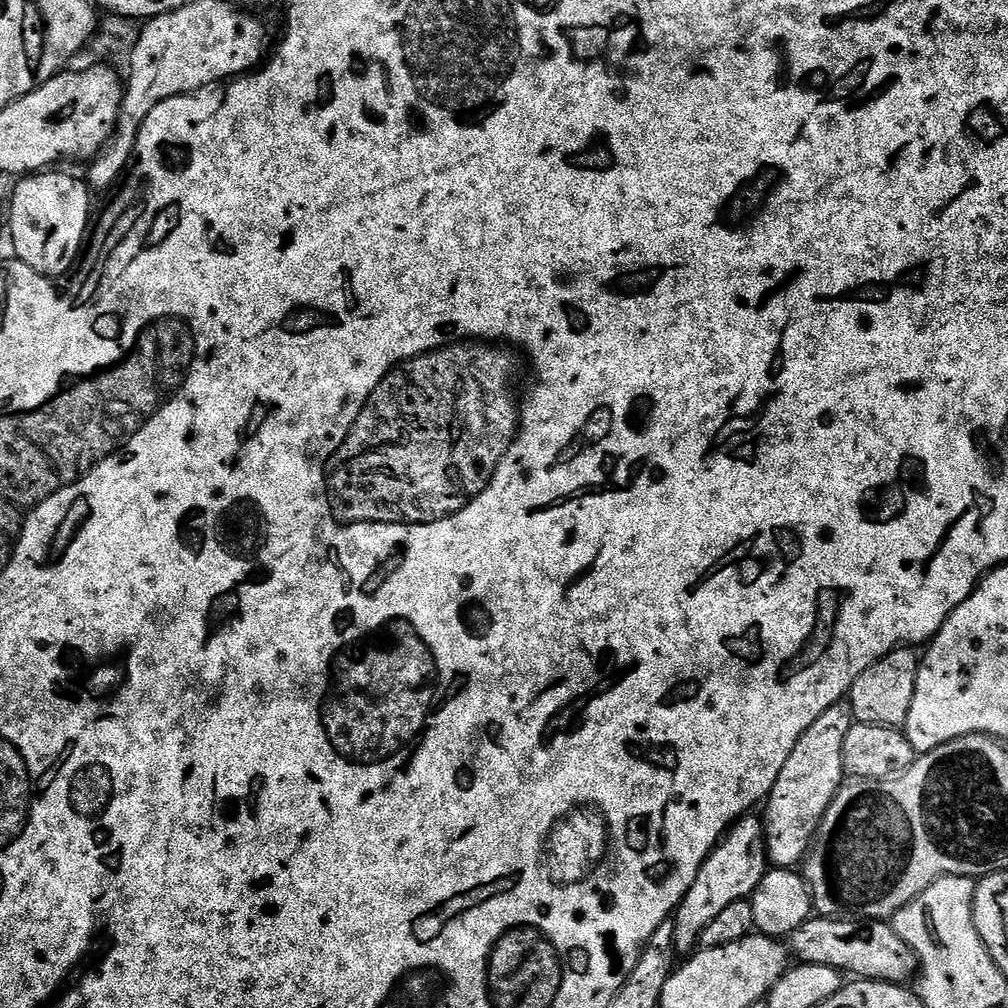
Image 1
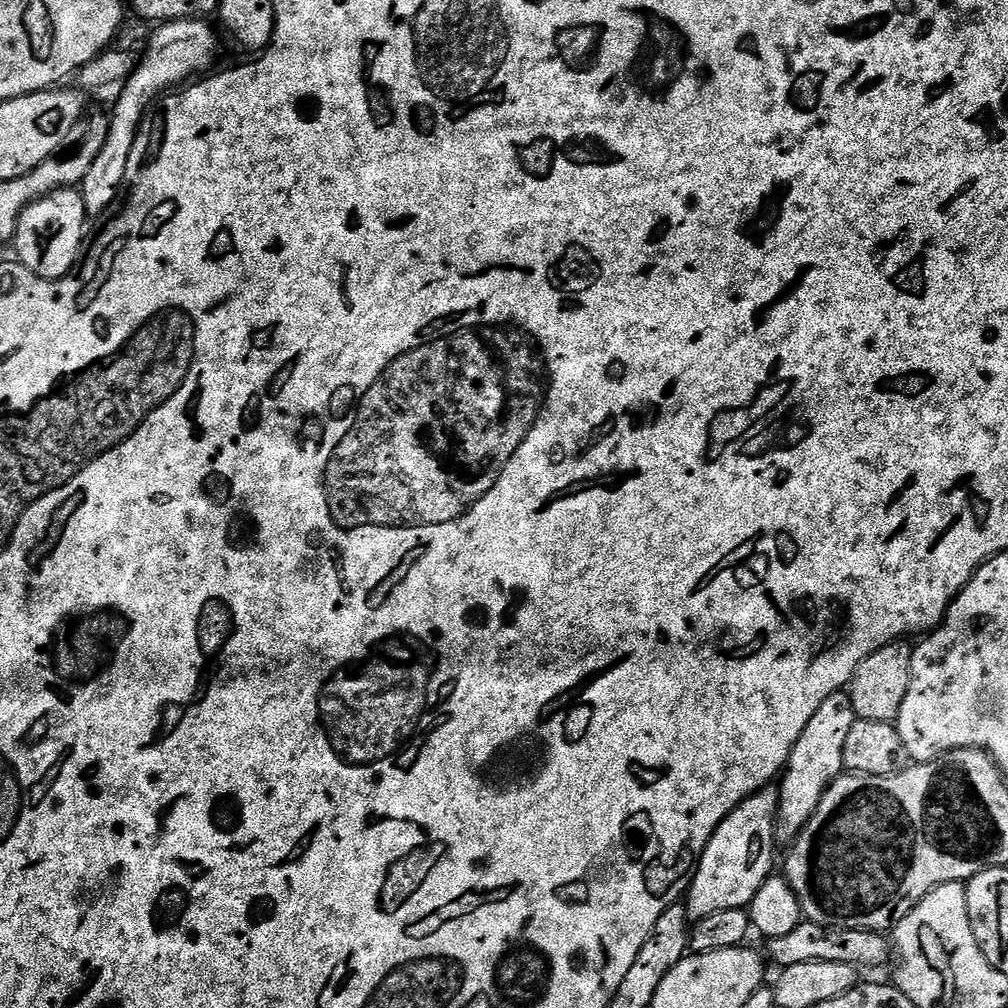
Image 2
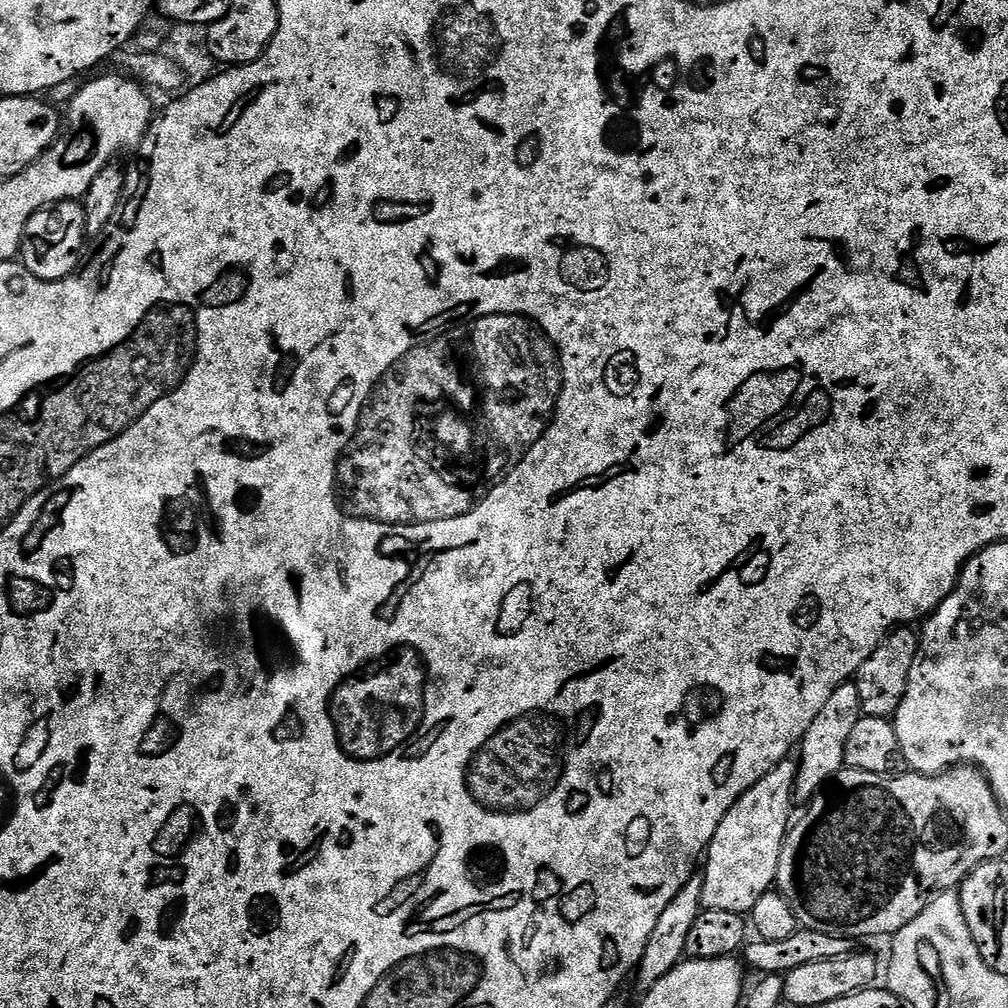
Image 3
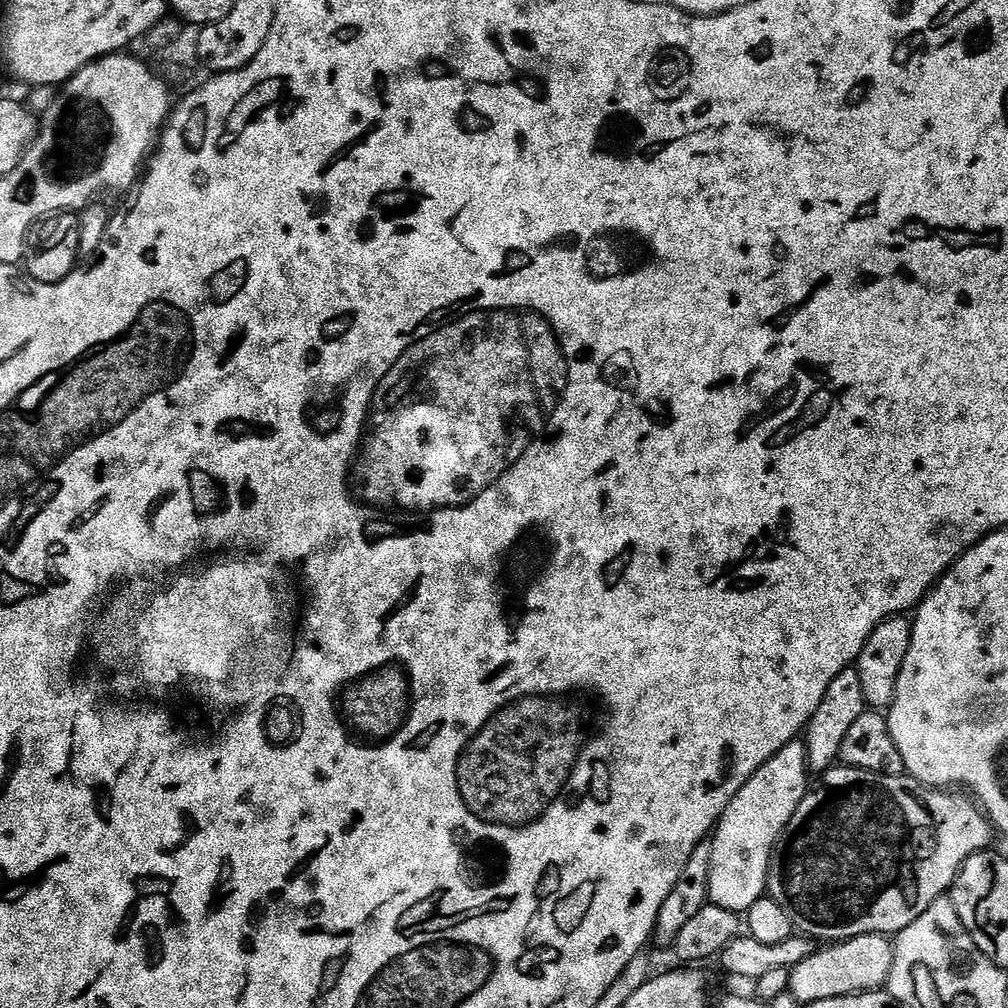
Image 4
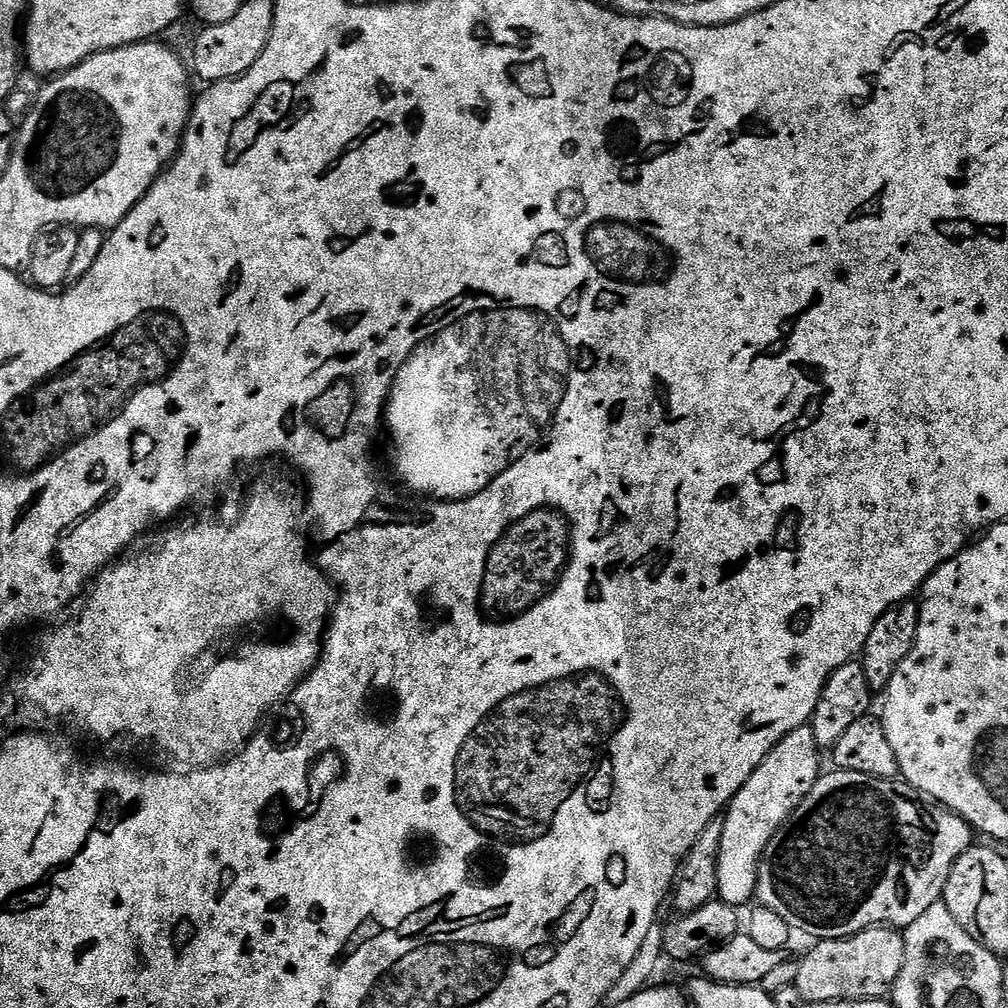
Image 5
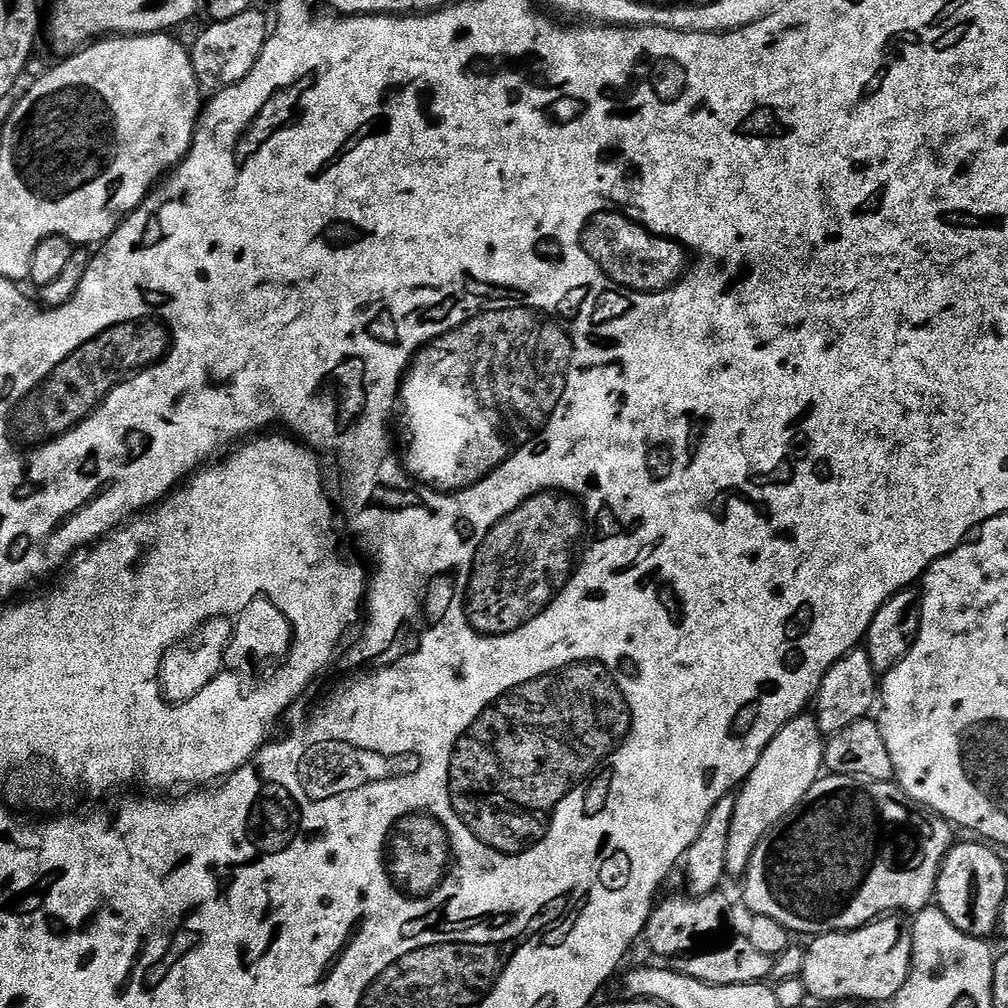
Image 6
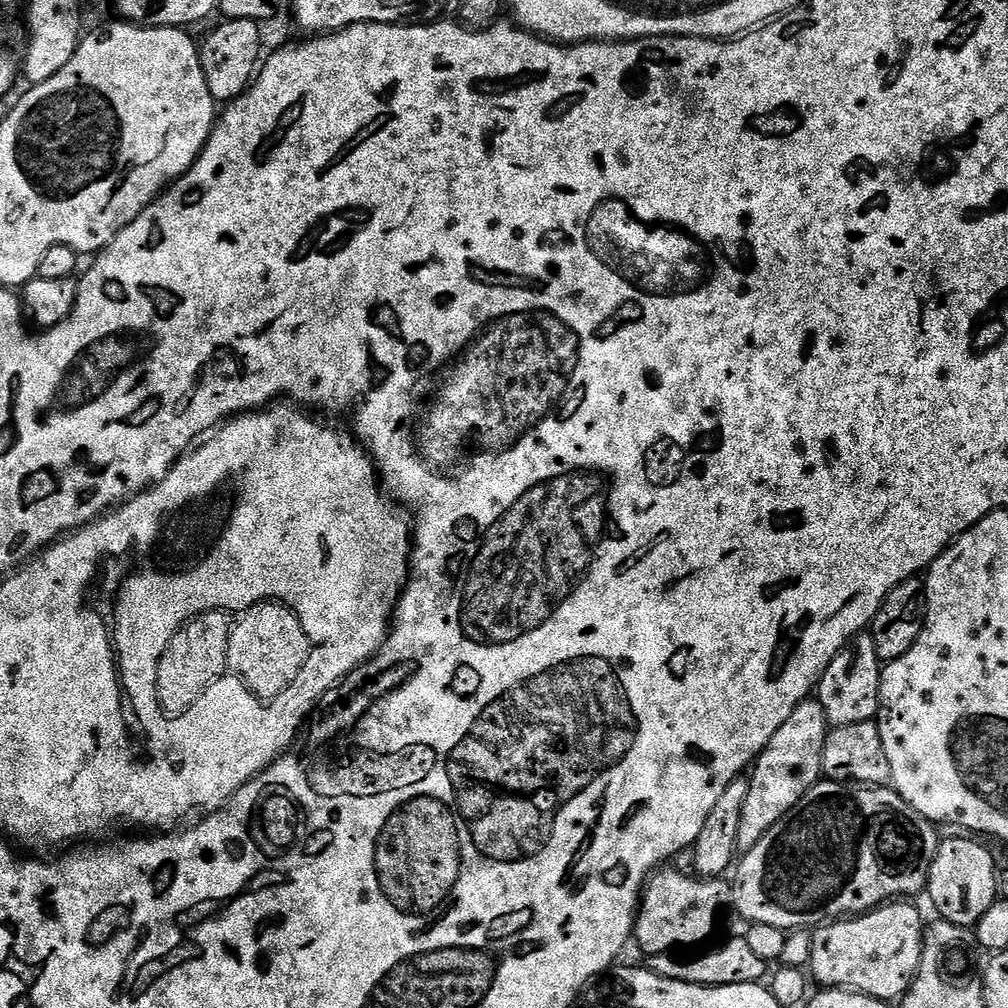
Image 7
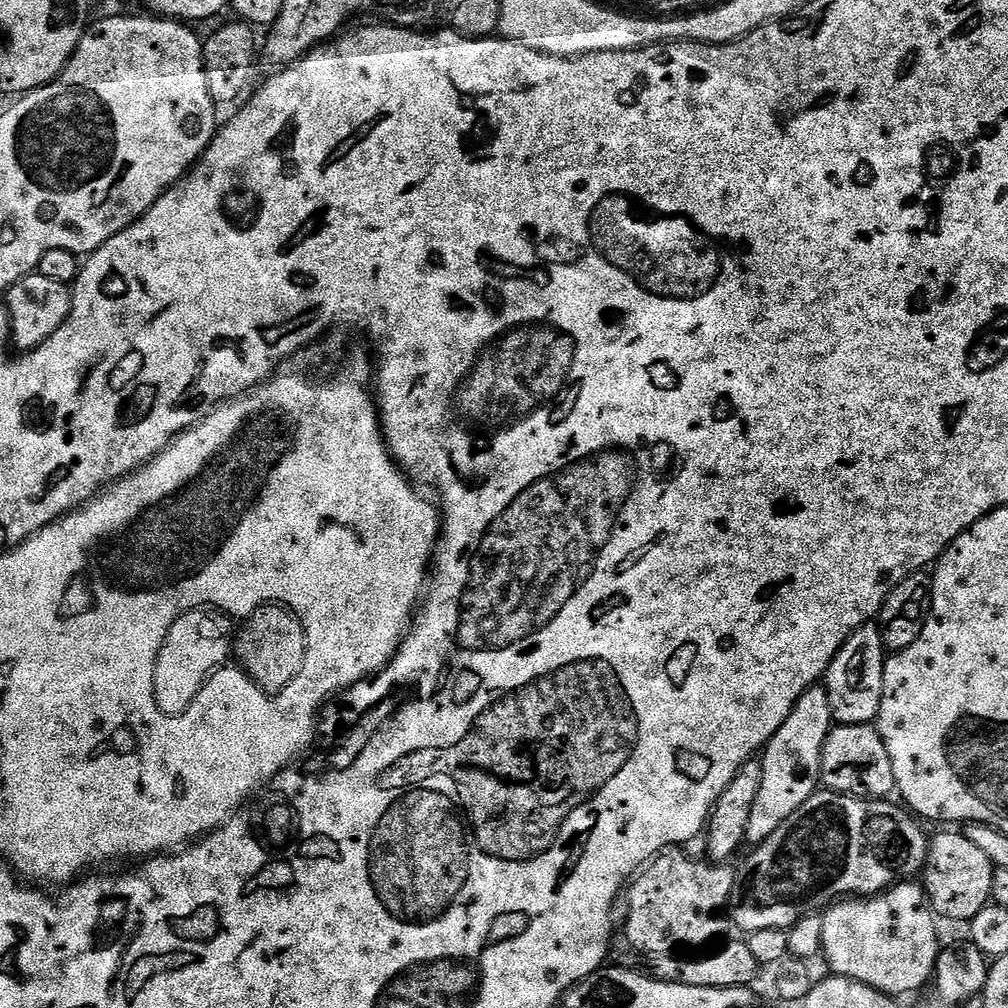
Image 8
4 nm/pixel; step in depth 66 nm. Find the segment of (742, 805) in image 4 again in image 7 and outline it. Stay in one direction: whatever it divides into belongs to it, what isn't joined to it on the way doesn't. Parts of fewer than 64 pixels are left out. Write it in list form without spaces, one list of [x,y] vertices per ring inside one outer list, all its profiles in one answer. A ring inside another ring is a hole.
[[[816,698],[803,700],[798,710],[794,710],[794,714],[782,722],[778,734],[770,738],[750,769],[750,794],[746,794],[746,806],[742,806],[738,849],[754,847],[764,837],[766,830],[770,830],[770,826],[777,824],[815,784],[820,783],[824,770],[822,754],[829,731],[826,710],[822,710]]]

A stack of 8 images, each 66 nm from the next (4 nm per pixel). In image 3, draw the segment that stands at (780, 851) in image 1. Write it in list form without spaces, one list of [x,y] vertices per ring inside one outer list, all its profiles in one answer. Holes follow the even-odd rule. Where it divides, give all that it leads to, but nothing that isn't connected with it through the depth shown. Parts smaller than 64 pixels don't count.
[[[849,682],[838,686],[834,694],[830,694],[826,706],[818,713],[818,718],[810,722],[810,730],[806,730],[804,739],[798,745],[798,767],[796,769],[796,794],[797,801],[811,801],[812,797],[845,767],[844,751],[846,738],[850,738],[850,730],[858,726],[862,715],[862,701],[858,698],[858,686]]]

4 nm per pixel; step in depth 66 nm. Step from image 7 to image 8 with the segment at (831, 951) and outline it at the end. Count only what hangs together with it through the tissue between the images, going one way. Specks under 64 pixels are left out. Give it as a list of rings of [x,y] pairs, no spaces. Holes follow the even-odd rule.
[[[901,882],[876,896],[845,898],[827,909],[823,917],[820,951],[835,975],[857,980],[893,998],[929,987],[942,941],[919,883]]]

